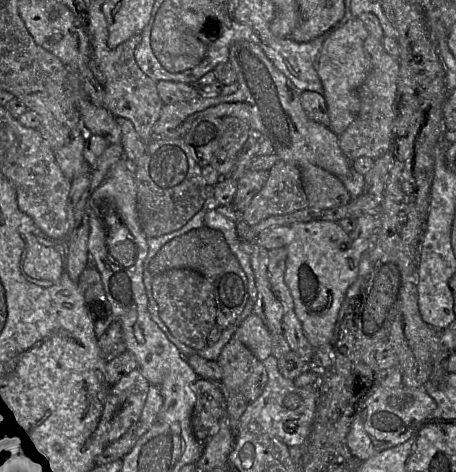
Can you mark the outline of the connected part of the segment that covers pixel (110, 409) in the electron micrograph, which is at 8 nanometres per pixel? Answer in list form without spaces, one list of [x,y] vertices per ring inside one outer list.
[[[136,368],[110,387],[97,427],[102,445],[118,440],[135,427],[145,405],[149,386],[139,368]]]

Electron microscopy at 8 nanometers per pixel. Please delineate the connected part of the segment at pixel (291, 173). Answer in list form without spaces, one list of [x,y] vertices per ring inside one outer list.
[[[279,160],[269,170],[264,187],[242,212],[241,219],[248,225],[256,225],[270,216],[290,214],[307,207],[301,168]]]

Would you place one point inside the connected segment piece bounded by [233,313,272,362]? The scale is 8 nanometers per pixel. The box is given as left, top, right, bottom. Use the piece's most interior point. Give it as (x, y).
(252, 332)

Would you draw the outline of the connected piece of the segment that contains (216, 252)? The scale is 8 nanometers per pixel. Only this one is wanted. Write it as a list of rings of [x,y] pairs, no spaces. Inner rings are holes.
[[[203,226],[190,230],[163,245],[150,261],[148,269],[152,277],[170,269],[190,269],[209,280],[213,280],[220,273],[221,267],[230,254],[232,253],[223,233]]]

